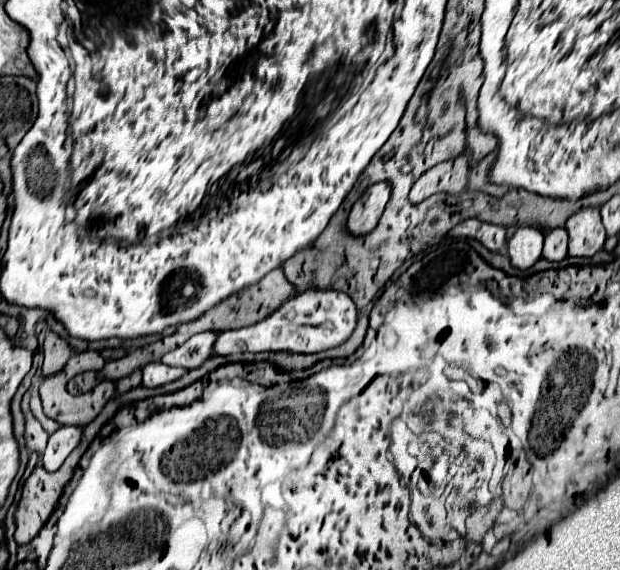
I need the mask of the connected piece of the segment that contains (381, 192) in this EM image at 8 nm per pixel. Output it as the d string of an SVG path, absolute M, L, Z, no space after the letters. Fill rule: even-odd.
M385 183L371 185L361 195L361 199L351 207L351 213L347 219L347 231L353 237L363 237L363 235L371 233L377 227L381 213L385 211L389 195L391 195L391 189Z

